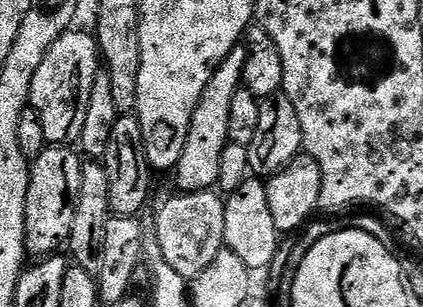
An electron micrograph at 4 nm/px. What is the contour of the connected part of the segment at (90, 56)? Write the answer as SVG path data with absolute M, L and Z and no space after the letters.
M89 30L64 31L45 53L45 61L33 77L30 107L37 109L41 117L41 129L45 129L48 145L75 145L85 129L85 117L89 113L89 101L93 93L95 78L101 73L99 40Z

